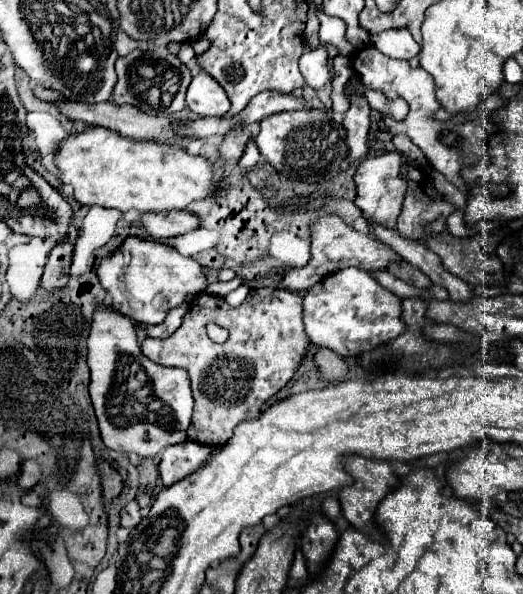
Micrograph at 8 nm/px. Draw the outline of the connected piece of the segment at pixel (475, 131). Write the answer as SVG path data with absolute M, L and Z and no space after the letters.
M365 46L363 50L357 50L351 58L351 66L355 74L361 78L363 86L369 90L383 92L389 100L403 98L409 104L409 114L405 120L395 120L389 114L381 114L381 120L391 136L407 136L415 146L421 148L421 152L427 156L427 160L433 164L435 170L439 170L451 184L455 184L461 190L467 190L463 180L459 178L459 170L463 166L471 166L477 162L483 162L487 158L485 140L495 132L493 124L489 124L485 118L465 120L459 124L453 122L441 122L435 118L435 112L441 108L435 96L433 76L425 72L421 66L413 68L407 60L393 60L385 54L381 54L375 46Z

